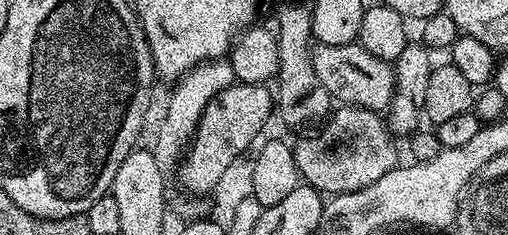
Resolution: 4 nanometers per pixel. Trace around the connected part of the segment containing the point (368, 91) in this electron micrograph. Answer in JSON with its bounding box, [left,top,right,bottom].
[312,41,396,113]

